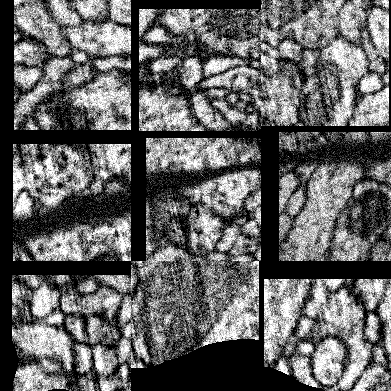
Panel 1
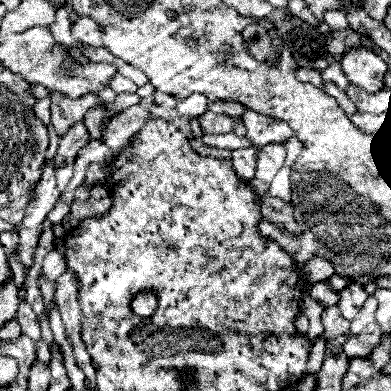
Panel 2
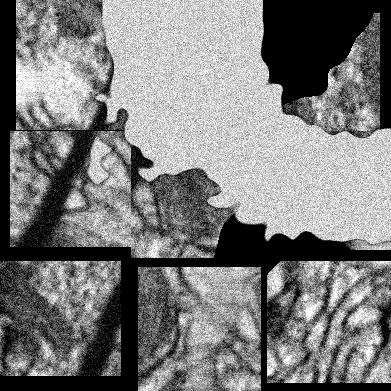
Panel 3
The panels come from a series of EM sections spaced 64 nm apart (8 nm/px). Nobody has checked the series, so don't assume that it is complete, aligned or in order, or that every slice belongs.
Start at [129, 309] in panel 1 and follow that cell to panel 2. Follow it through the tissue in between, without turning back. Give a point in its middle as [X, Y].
[320, 291]

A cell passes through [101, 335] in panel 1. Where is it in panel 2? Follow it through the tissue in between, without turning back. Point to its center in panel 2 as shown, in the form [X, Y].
[337, 330]

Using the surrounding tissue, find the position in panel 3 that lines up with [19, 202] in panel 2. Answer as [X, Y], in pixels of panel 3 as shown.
[359, 130]

